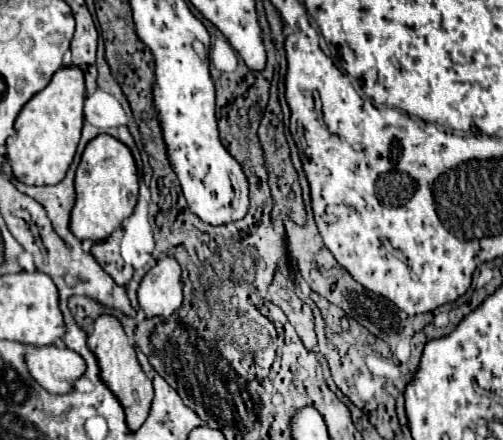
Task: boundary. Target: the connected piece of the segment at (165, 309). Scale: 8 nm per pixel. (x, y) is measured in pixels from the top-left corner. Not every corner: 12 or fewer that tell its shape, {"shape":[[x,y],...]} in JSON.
{"shape":[[161,258],[141,280],[139,306],[147,318],[181,306],[181,268]]}

